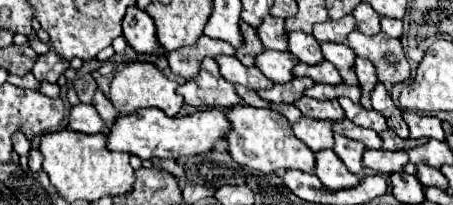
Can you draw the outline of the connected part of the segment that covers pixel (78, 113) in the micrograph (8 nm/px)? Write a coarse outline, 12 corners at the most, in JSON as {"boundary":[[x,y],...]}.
{"boundary":[[78,104],[70,112],[68,128],[98,134],[104,120],[92,104]]}

